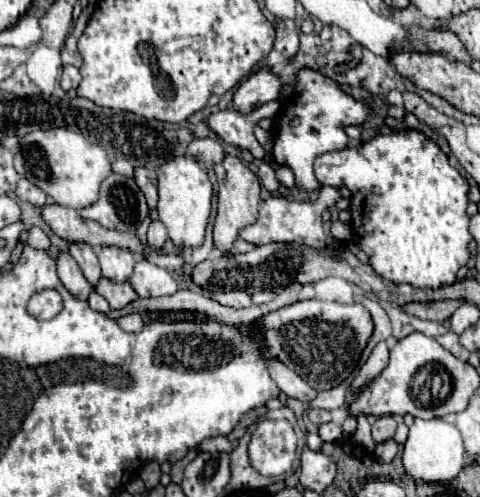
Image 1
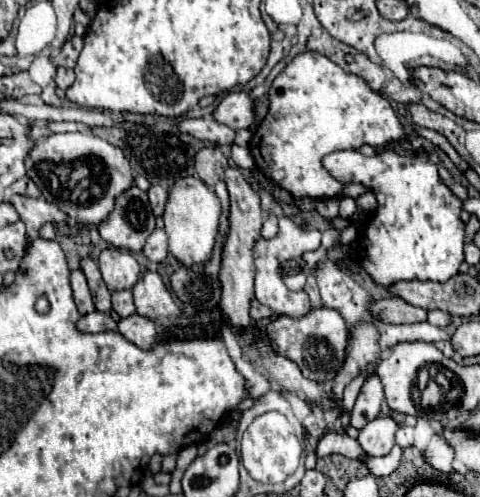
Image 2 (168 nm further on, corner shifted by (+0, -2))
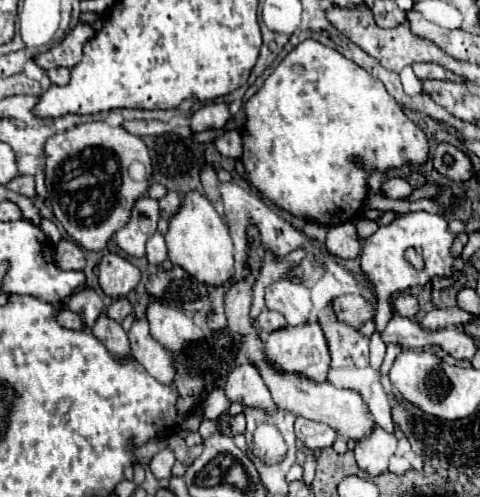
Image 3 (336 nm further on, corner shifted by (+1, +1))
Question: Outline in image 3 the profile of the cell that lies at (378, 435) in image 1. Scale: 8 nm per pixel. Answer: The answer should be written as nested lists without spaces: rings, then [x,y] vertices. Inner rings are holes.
[[[374,424],[370,436],[362,438],[354,446],[356,462],[370,476],[376,476],[388,468],[390,456],[396,452],[396,436]]]

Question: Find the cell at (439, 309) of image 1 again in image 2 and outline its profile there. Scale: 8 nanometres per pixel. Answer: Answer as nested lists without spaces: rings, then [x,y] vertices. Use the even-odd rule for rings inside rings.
[[[387,297],[387,299],[377,299],[371,303],[371,315],[379,317],[381,321],[387,321],[391,325],[399,323],[419,323],[427,321],[427,311],[419,307],[407,305],[401,297]]]

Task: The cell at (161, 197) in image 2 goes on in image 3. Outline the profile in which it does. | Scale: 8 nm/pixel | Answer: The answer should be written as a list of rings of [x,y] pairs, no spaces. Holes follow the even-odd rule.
[[[168,192],[164,198],[160,198],[158,200],[160,202],[160,216],[164,218],[164,220],[170,220],[170,216],[178,210],[178,206],[180,206],[180,196],[176,194],[176,192]]]

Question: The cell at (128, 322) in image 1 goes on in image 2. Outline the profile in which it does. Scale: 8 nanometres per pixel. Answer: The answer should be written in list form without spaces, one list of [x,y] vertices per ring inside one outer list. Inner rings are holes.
[[[131,315],[121,319],[119,323],[119,333],[137,345],[139,349],[151,349],[157,343],[157,327],[153,321],[141,317],[141,315]]]

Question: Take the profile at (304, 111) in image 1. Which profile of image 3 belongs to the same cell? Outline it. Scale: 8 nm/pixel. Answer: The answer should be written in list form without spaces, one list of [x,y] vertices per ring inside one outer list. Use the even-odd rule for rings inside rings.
[[[314,40],[298,44],[244,108],[248,120],[242,132],[242,164],[250,182],[282,210],[324,226],[350,222],[358,216],[364,206],[366,176],[370,170],[386,172],[388,168],[400,168],[404,164],[424,164],[428,158],[426,134],[406,118],[384,84],[336,50]],[[294,64],[302,64],[302,72],[294,72]],[[354,156],[362,160],[362,166],[354,164]]]

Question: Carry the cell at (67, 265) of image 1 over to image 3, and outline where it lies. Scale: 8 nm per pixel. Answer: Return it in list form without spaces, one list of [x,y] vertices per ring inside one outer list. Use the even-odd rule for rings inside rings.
[[[88,286],[78,288],[68,300],[66,300],[68,308],[76,314],[82,314],[82,320],[86,322],[88,328],[94,326],[94,318],[98,318],[98,314],[106,308],[104,300]]]

